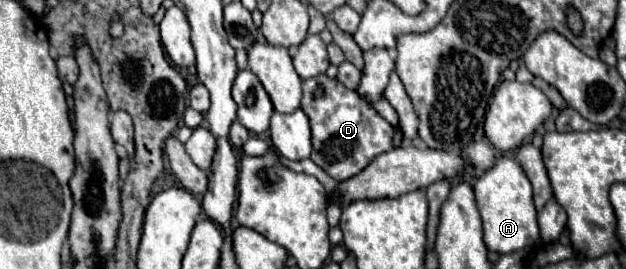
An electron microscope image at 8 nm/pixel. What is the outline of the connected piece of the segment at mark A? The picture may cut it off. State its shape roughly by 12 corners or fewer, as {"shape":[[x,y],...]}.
{"shape":[[501,157],[473,187],[489,251],[539,243],[531,183]]}

